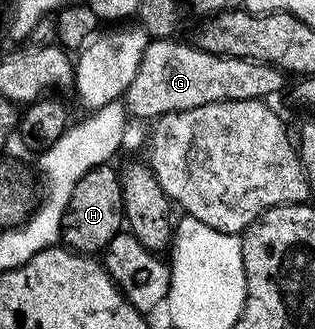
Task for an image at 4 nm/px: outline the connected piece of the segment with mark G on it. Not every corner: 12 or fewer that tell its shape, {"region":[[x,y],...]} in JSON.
{"region":[[151,39],[131,117],[267,99],[285,71]]}

